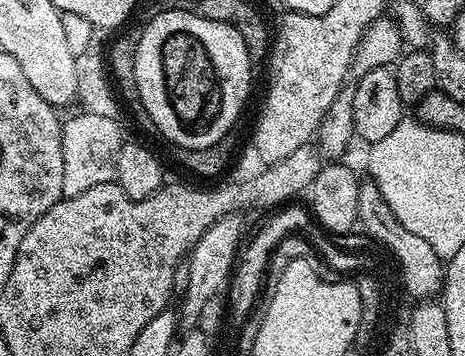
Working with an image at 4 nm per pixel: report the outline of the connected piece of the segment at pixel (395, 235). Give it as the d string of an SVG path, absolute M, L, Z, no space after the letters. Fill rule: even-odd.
M363 180L359 183L359 192L357 212L359 213L358 225L371 238L376 238L383 246L391 249L391 254L395 257L395 262L399 265L399 274L403 277L402 289L408 299L411 300L431 300L442 291L443 272L445 269L444 259L429 248L426 240L421 240L421 236L416 236L414 232L409 232L393 216L389 204L381 196L381 192L375 187L375 183L370 180Z

